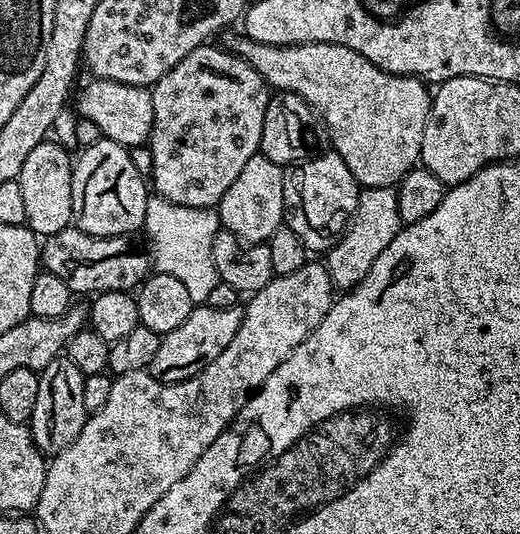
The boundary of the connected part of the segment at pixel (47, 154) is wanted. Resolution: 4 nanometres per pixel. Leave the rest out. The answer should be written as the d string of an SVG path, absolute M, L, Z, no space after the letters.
M54 140L36 144L28 160L24 160L24 168L20 168L17 182L24 195L24 212L26 225L39 236L55 234L71 225L72 212L72 165L71 151L58 146Z

